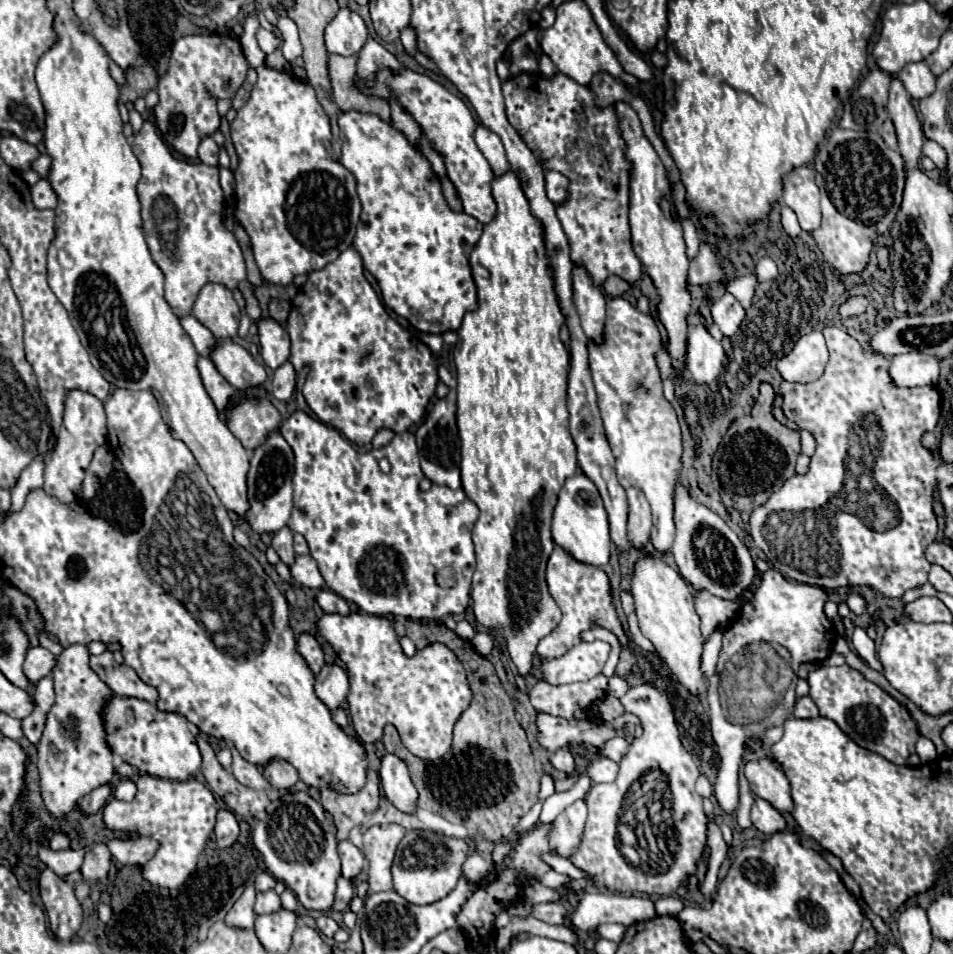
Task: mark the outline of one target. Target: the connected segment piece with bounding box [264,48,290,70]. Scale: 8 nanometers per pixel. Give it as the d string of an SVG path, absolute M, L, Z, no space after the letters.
M280 48L276 50L276 54L268 54L264 64L266 64L266 66L270 66L270 68L276 68L276 70L288 70L288 68L290 68L290 64L282 58L282 52L280 52L280 54L278 54L278 52L280 52Z

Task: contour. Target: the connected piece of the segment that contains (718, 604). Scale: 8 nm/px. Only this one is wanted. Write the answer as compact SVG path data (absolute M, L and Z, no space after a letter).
M700 594L700 598L696 600L696 612L702 620L702 634L704 638L716 628L718 622L726 624L732 614L738 612L738 608L742 606L744 596L740 594L740 598L734 600L726 600L726 598L712 598L712 594Z

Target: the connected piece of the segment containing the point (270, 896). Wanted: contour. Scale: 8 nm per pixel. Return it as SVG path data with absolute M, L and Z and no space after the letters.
M274 890L258 892L254 902L254 914L270 914L280 910L280 896Z

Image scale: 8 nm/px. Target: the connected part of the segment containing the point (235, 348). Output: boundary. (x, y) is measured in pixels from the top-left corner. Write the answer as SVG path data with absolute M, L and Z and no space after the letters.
M220 340L210 358L218 372L240 392L246 392L252 386L262 386L266 382L264 366L258 364L244 346L232 340Z

